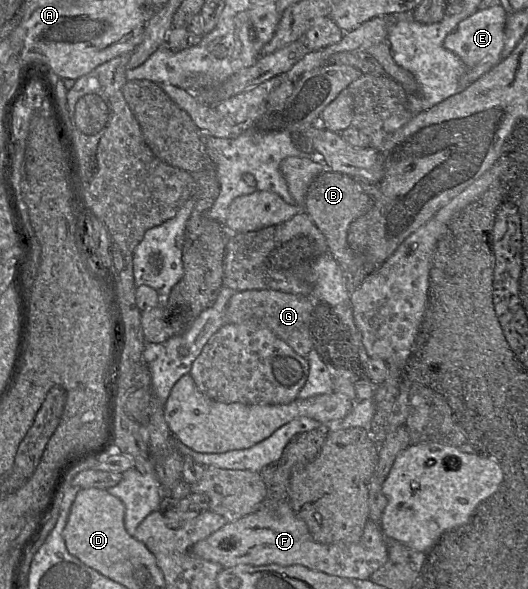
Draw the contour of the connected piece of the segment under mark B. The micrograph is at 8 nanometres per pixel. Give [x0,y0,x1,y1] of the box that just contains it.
[303,171,377,292]

